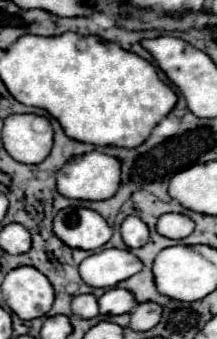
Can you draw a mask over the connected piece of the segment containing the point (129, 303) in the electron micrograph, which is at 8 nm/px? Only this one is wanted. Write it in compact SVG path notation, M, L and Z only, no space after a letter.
M111 288L97 300L97 304L101 314L125 314L135 308L135 298L129 294L129 290Z

